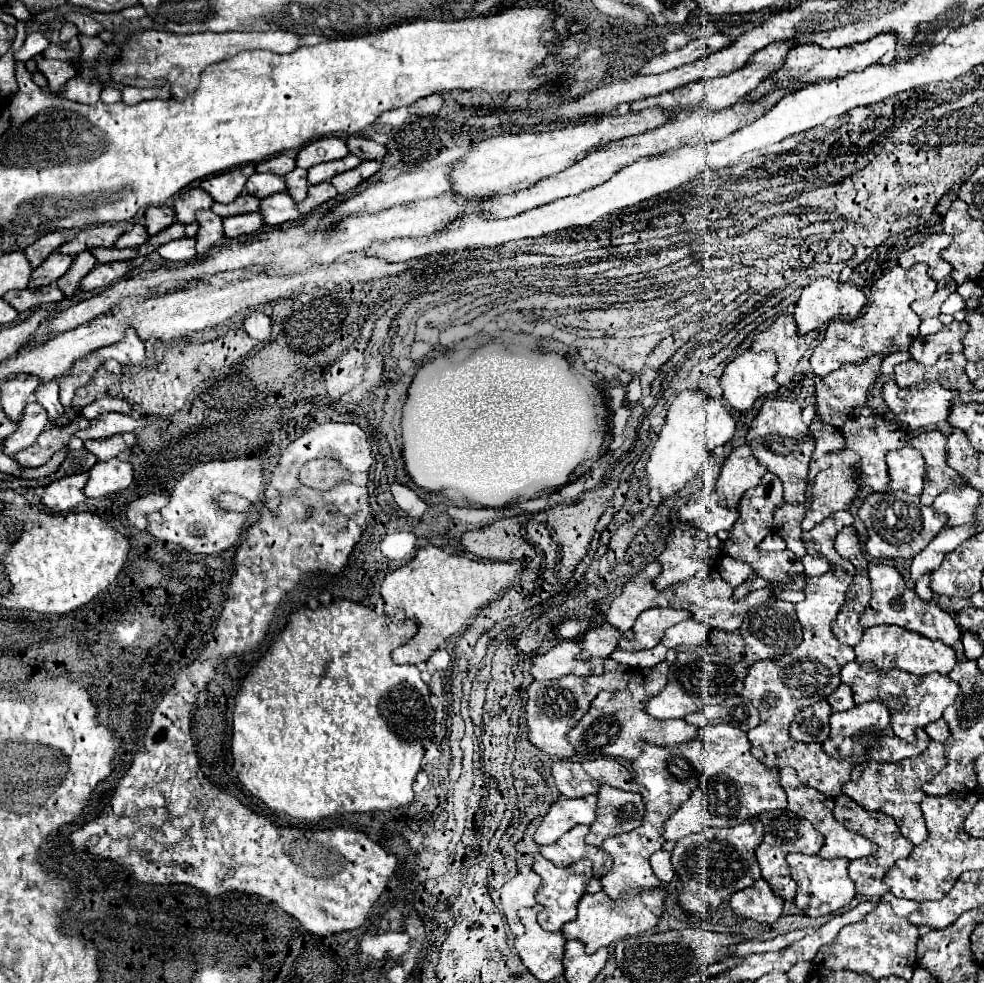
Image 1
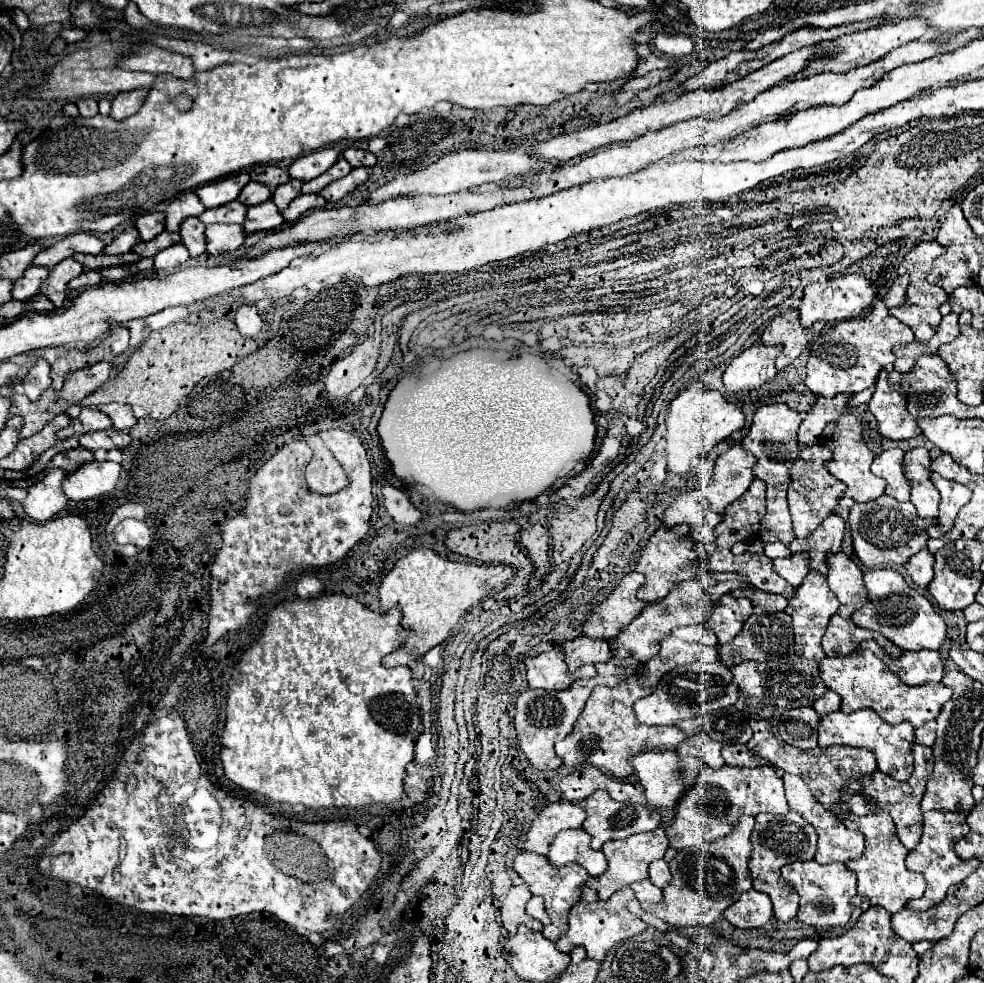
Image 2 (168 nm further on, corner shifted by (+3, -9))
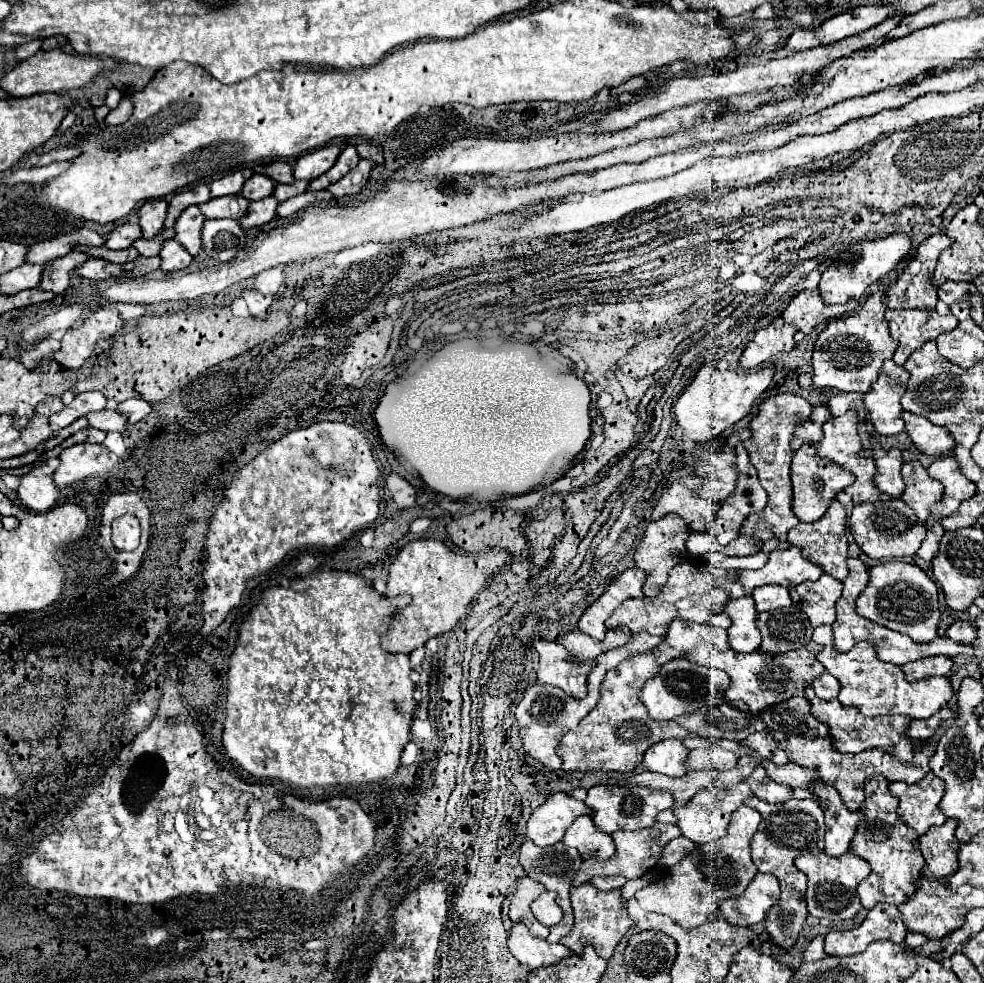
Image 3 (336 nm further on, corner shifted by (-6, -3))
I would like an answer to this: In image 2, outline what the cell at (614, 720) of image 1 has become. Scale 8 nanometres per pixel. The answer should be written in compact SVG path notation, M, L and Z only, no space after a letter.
M673 635L663 637L661 651L651 661L643 663L629 679L615 687L595 687L591 697L585 703L585 709L581 711L573 731L563 739L555 743L557 755L563 759L563 765L567 767L583 767L593 765L599 767L615 777L627 777L631 775L629 757L643 753L643 751L655 751L655 749L677 749L679 743L685 741L685 733L677 725L669 727L649 727L637 721L633 713L633 705L637 699L647 697L655 691L655 685L661 681L663 673L675 667L675 661L681 665L689 661L689 653L693 651L693 663L695 661L719 661L717 647L703 647L697 643L685 643L675 639Z

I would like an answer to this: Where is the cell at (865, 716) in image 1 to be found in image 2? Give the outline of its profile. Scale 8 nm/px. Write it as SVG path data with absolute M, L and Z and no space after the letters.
M871 709L853 711L845 715L843 711L835 711L831 715L821 717L819 723L819 747L827 749L831 745L849 745L849 747L861 747L877 757L877 765L883 773L903 781L913 771L913 743L915 743L915 729L911 723L899 723L891 727L889 723L883 723L879 715Z

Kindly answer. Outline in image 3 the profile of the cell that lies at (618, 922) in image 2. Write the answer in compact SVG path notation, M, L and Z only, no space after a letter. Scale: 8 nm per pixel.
M584 883L580 887L570 889L570 901L572 901L572 909L574 909L574 927L566 937L560 939L560 943L566 945L574 955L580 955L584 945L592 945L594 951L602 959L610 959L618 941L634 925L626 913L626 901L620 895L620 889L598 891L598 889L594 889L592 883Z

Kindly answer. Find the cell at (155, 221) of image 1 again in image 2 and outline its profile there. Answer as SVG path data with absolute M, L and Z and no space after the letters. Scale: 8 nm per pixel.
M145 213L137 217L135 225L139 229L141 241L149 241L157 237L161 231L165 231L165 215L163 213Z

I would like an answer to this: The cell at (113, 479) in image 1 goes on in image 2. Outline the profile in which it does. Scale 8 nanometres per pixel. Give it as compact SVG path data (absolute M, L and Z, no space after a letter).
M91 461L65 479L65 495L73 501L87 501L111 493L121 473L119 463Z

